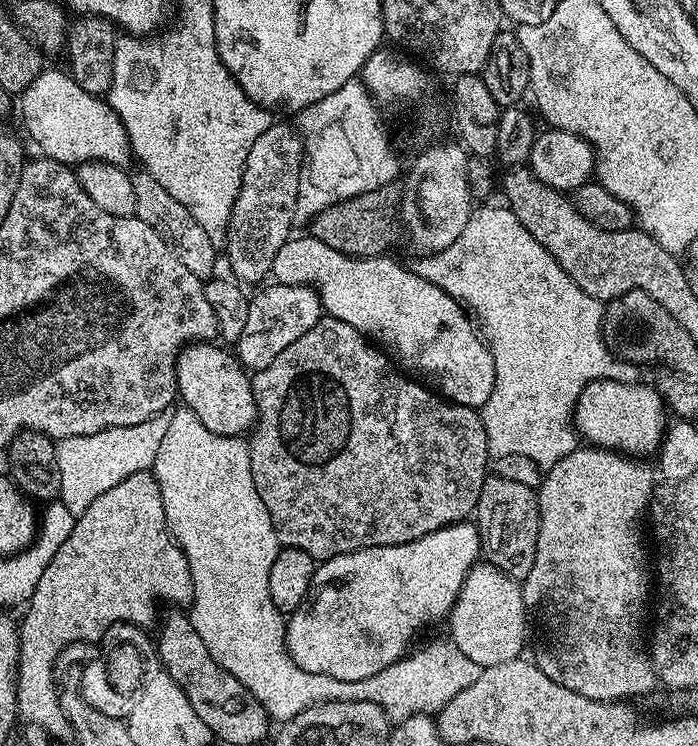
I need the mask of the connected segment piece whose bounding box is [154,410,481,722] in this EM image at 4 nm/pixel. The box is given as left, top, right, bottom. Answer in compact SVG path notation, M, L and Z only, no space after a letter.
M179 411L172 412L170 426L159 445L154 475L158 490L162 490L168 530L186 554L186 562L190 566L192 629L202 642L206 642L210 658L214 658L222 670L238 678L238 682L242 682L245 690L255 696L273 721L292 720L302 714L302 710L326 702L357 700L382 706L389 721L399 722L411 716L440 713L450 698L457 697L462 690L466 690L466 686L478 682L480 664L462 654L451 638L432 640L425 648L417 647L398 662L386 666L386 670L378 670L378 674L370 674L370 678L362 678L358 682L342 682L342 678L330 678L330 674L310 674L310 670L302 670L302 666L295 664L288 656L284 641L285 613L280 612L270 598L270 566L274 566L274 558L278 558L282 545L274 534L270 510L266 510L262 498L258 498L254 474L250 474L247 443L239 436L214 434L214 430L206 430L206 426L198 422L193 412Z

